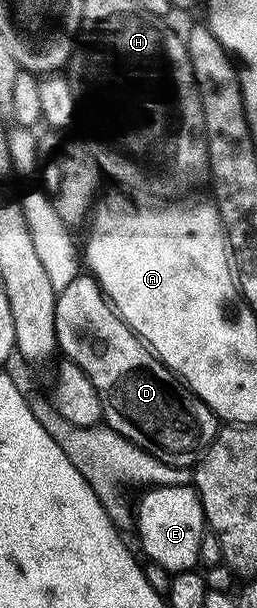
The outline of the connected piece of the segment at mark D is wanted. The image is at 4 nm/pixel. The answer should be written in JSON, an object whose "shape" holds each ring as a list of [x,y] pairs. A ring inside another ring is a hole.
{"shape":[[[80,275],[73,280],[73,283],[71,283],[69,287],[58,293],[56,299],[56,339],[58,341],[58,352],[62,355],[64,353],[65,356],[63,357],[66,358],[68,362],[76,364],[77,367],[92,380],[93,386],[97,389],[97,394],[101,399],[103,420],[107,428],[116,432],[117,435],[123,436],[129,443],[135,444],[138,448],[147,452],[149,456],[155,457],[161,463],[167,464],[173,469],[187,471],[199,464],[199,460],[202,459],[203,454],[206,453],[209,446],[215,442],[215,436],[217,436],[220,431],[221,422],[219,418],[215,416],[213,410],[211,410],[172,369],[165,367],[162,361],[147,348],[147,344],[123,322],[121,315],[111,305],[111,302],[107,300],[107,297],[103,294],[102,287],[99,286],[98,281],[96,281],[94,277],[90,275]]]}

